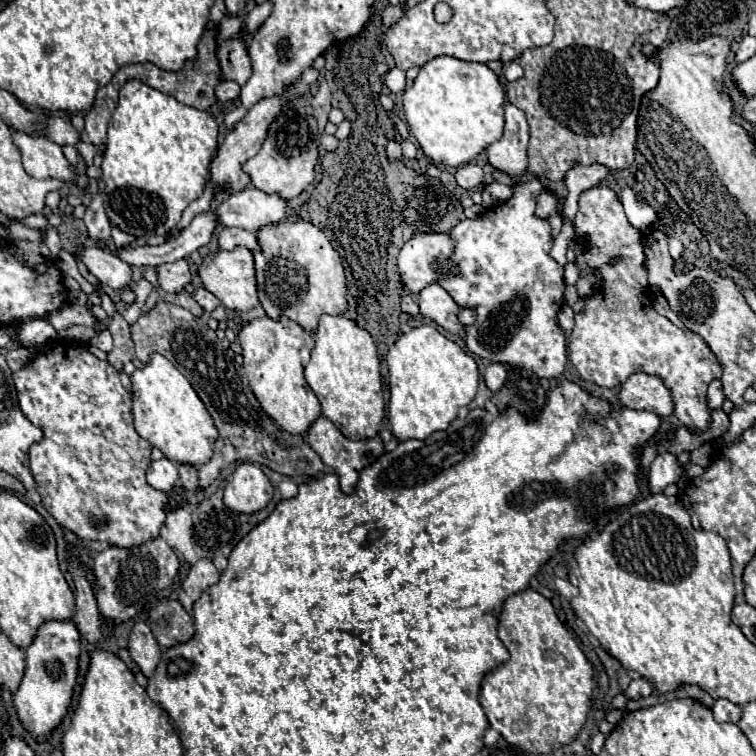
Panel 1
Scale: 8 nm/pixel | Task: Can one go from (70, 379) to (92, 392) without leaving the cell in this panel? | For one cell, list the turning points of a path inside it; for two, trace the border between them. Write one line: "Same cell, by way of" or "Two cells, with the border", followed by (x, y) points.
Same cell, by way of (81, 384)

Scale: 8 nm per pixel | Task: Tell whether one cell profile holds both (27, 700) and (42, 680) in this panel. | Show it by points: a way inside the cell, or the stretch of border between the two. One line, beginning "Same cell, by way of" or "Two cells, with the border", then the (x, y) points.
Same cell, by way of (35, 687)

